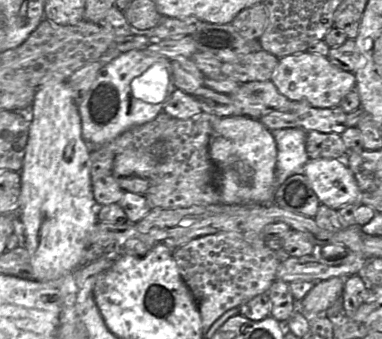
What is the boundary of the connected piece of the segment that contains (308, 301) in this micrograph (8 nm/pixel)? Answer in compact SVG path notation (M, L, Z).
M332 277L316 282L302 301L296 301L296 311L301 311L310 321L324 312L342 296L346 277Z

